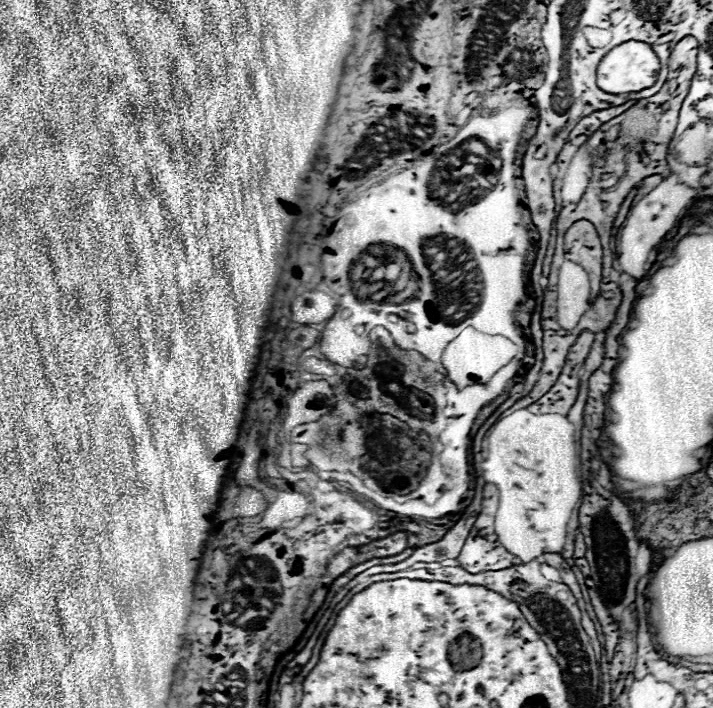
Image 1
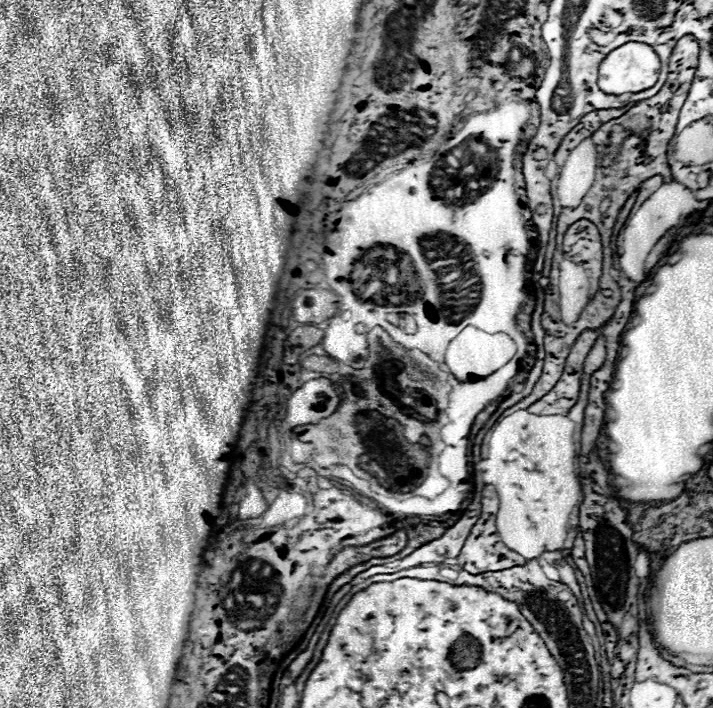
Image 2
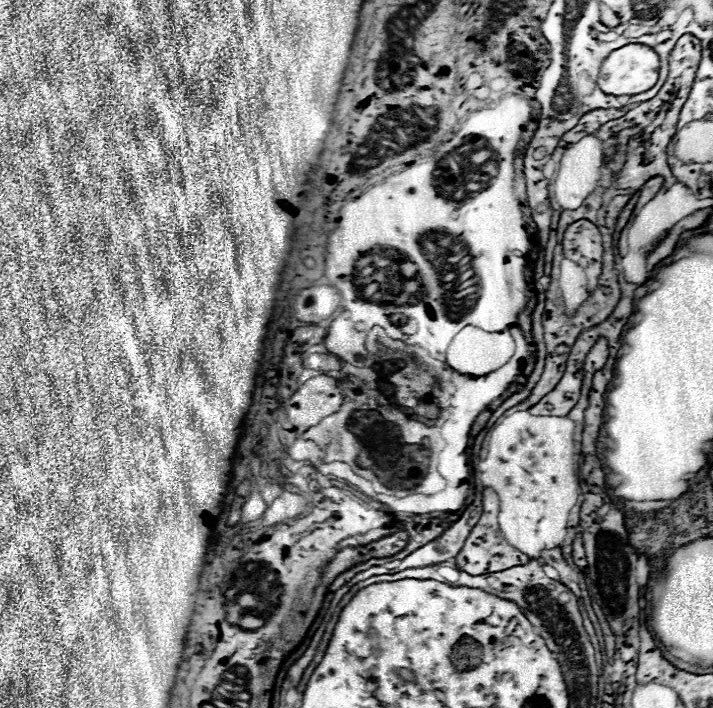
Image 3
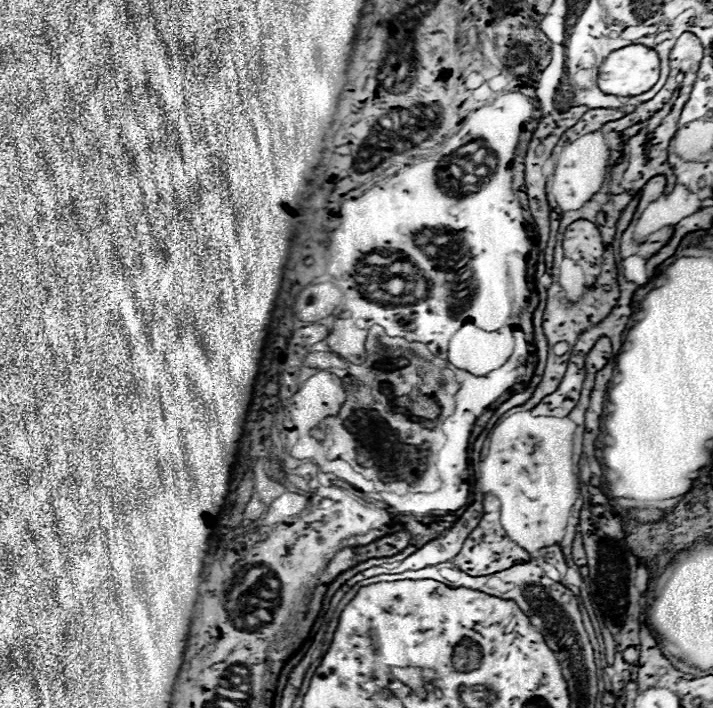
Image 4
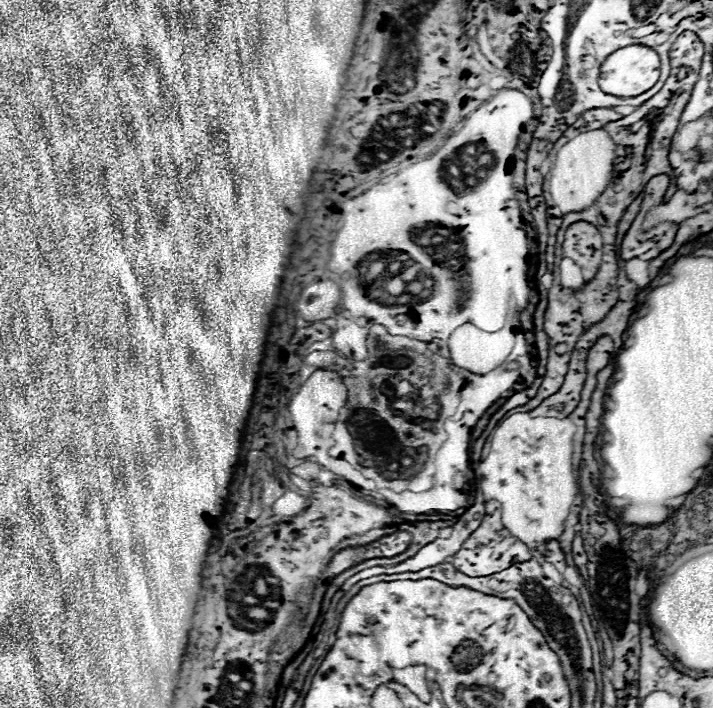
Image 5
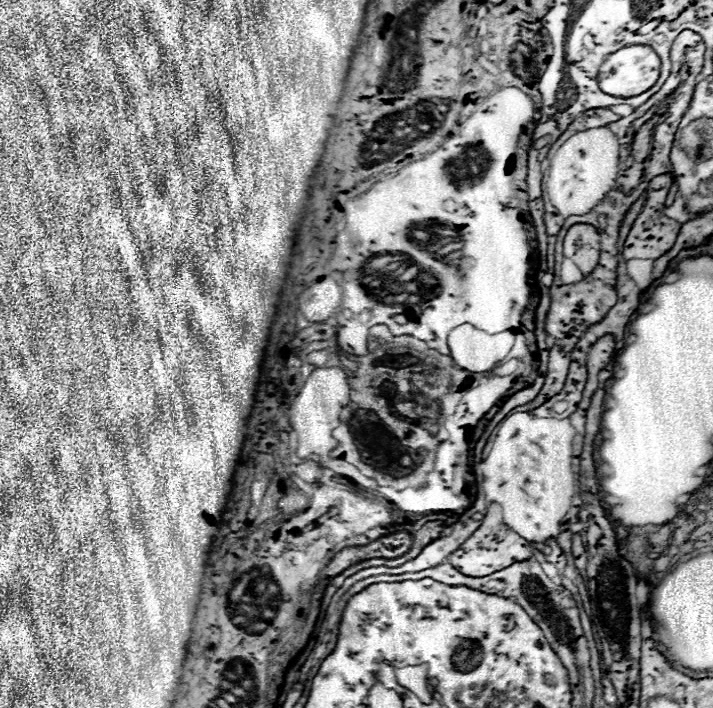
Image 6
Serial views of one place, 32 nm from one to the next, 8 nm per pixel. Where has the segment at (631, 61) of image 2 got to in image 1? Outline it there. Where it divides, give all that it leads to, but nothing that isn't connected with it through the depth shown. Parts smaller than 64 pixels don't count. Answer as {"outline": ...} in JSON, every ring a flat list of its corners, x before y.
{"outline":[[628,40,622,42,620,46,614,46,602,60,600,66,596,70,596,84,608,92,608,94,628,94,628,92,638,92,644,88,650,88,656,82,660,70,660,62,658,56,654,54,652,46,648,46,646,42,636,42,636,40]]}

